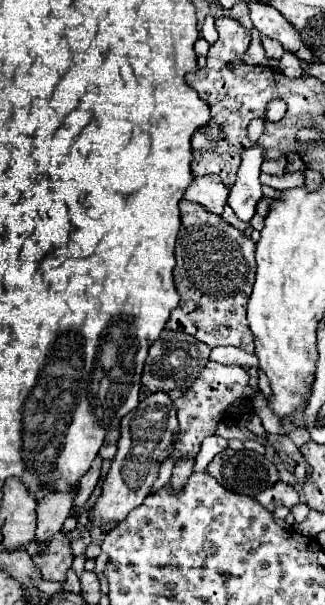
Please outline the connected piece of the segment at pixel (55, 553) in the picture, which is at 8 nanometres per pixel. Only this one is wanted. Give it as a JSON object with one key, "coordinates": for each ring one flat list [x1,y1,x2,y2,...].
{"coordinates":[[57,532,57,536,53,536,53,540,47,544,47,550,43,554,39,554,37,542,29,544,29,548,25,548,25,550,29,554,33,554,33,560,35,560,37,568,41,570,43,580,65,580,65,574,73,562,69,544,71,544,71,540,67,540,63,536,63,532]]}

